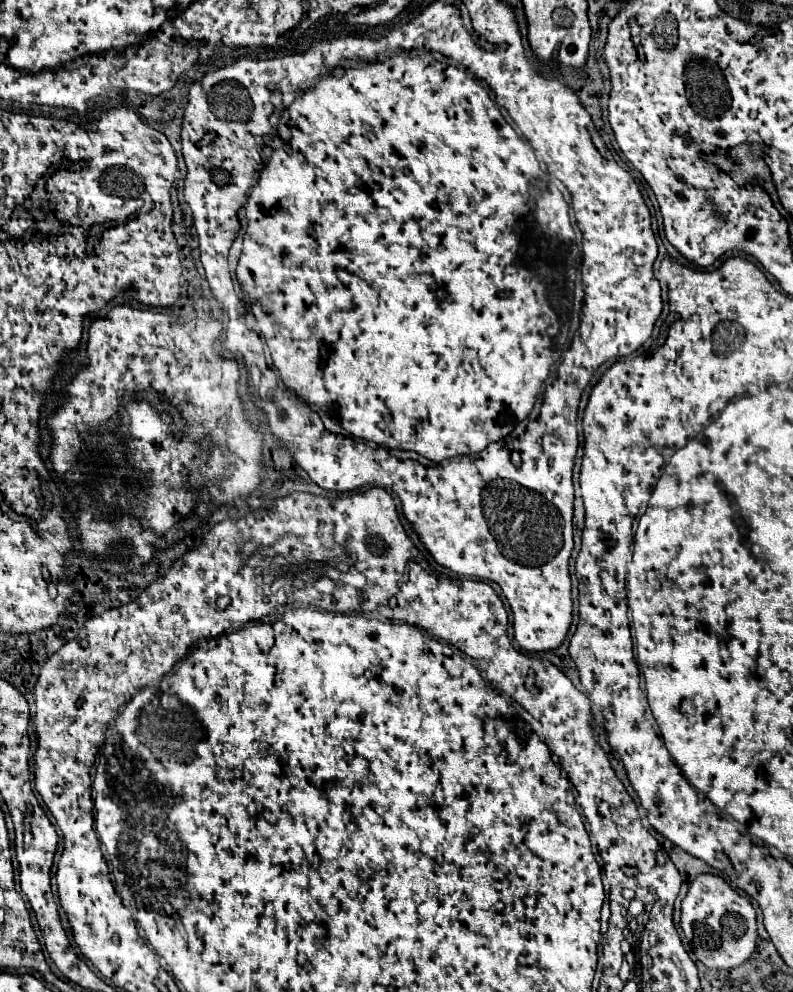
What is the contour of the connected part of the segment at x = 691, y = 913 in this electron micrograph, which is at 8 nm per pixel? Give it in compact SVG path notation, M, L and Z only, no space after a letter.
M698 875L682 901L680 927L694 955L710 969L740 967L756 951L756 911L718 875Z

